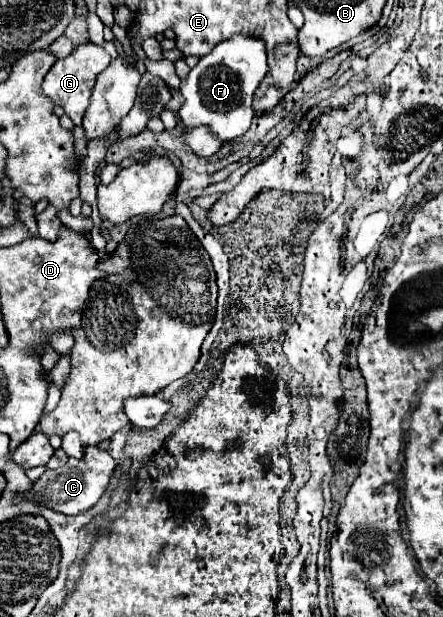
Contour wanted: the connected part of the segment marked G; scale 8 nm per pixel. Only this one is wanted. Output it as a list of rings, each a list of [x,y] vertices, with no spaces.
[[[92,42],[80,44],[74,48],[74,52],[70,56],[66,56],[64,60],[58,60],[44,78],[44,84],[42,84],[44,94],[48,98],[52,98],[60,108],[64,108],[66,116],[76,126],[82,124],[82,118],[86,114],[86,108],[90,104],[90,96],[92,96],[92,90],[96,84],[96,76],[102,68],[106,68],[106,62],[110,62],[110,56],[102,46],[92,44]]]

